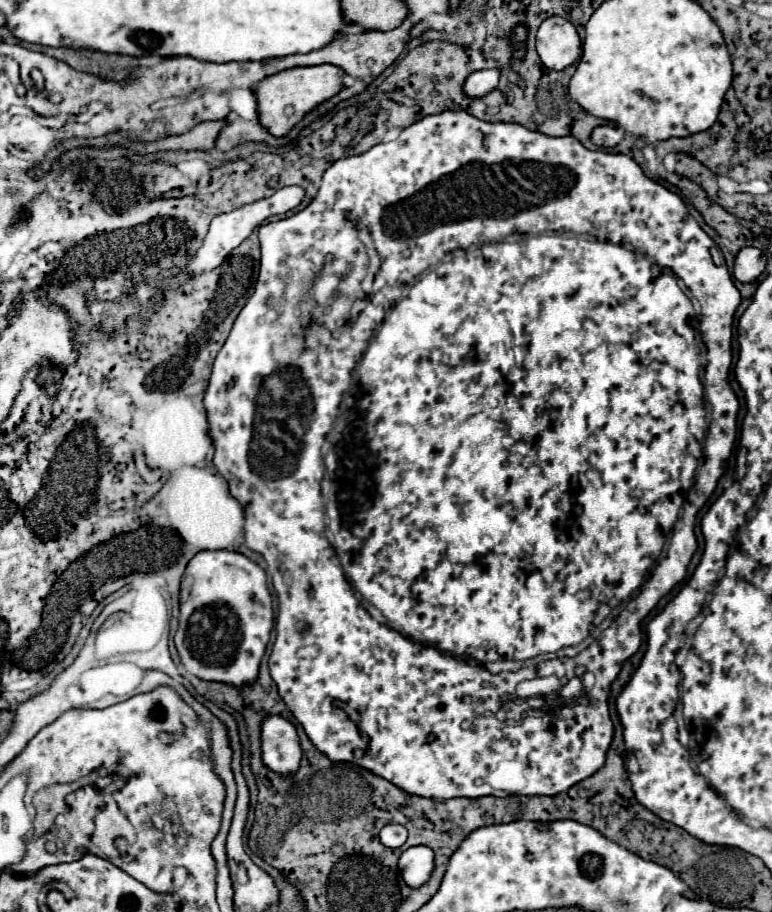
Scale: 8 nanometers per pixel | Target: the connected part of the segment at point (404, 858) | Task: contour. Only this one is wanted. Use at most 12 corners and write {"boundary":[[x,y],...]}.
{"boundary":[[427,845],[409,847],[399,857],[409,887],[429,879],[435,857]]}

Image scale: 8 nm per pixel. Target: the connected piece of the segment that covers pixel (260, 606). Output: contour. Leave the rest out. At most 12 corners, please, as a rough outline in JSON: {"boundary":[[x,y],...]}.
{"boundary":[[197,553],[175,647],[205,681],[253,683],[273,629],[265,571]]}

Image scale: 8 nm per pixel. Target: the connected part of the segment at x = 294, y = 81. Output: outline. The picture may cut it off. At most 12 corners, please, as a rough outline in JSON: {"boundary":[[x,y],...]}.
{"boundary":[[293,67],[253,91],[259,123],[287,135],[343,89],[339,67]]}

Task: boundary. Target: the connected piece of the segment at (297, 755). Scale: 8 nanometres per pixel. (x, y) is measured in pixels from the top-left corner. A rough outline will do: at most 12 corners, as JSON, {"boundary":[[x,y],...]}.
{"boundary":[[269,715],[261,731],[263,763],[295,773],[301,747],[293,723]]}

